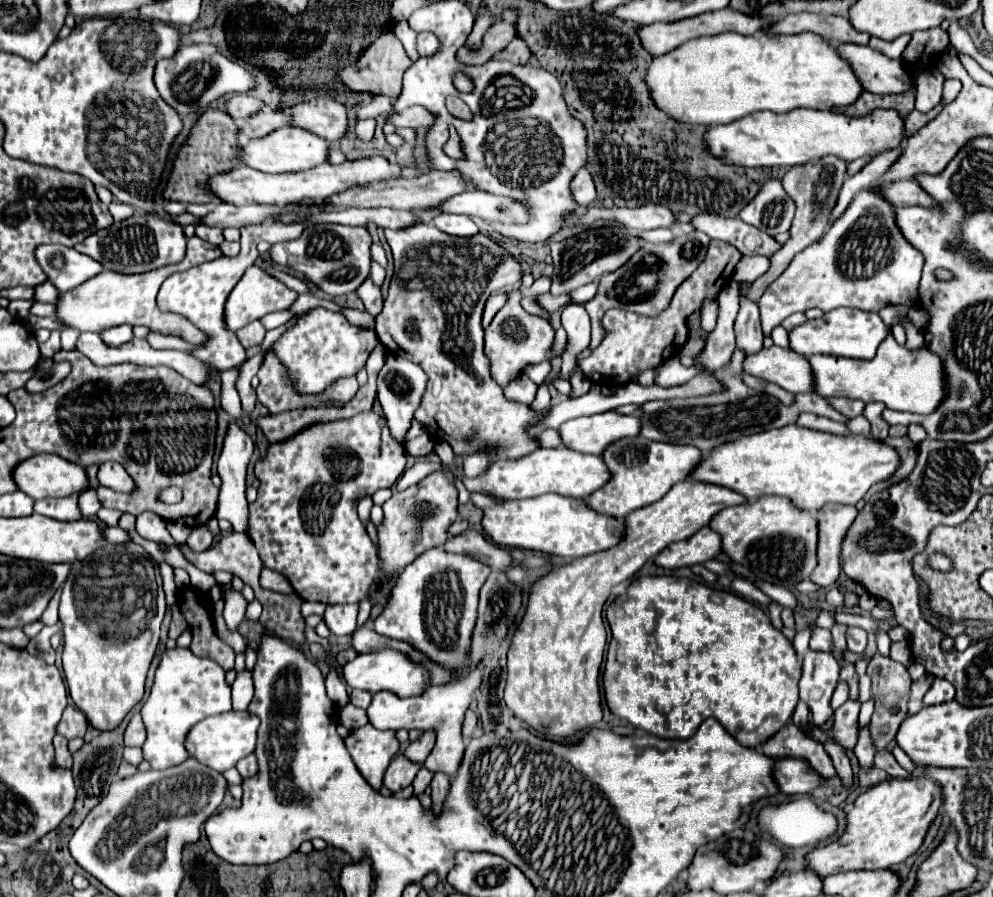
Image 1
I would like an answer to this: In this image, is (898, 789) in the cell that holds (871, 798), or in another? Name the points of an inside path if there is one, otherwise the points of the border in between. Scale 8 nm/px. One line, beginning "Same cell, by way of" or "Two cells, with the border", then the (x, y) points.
Same cell, by way of (884, 792)

